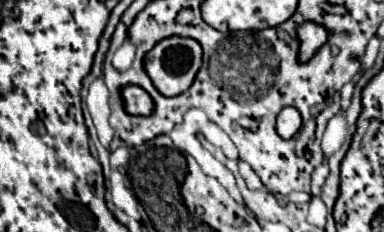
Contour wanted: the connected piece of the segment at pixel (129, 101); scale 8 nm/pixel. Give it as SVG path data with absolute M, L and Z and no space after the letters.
M123 86L121 98L125 112L131 116L149 116L153 112L153 100L141 86Z

